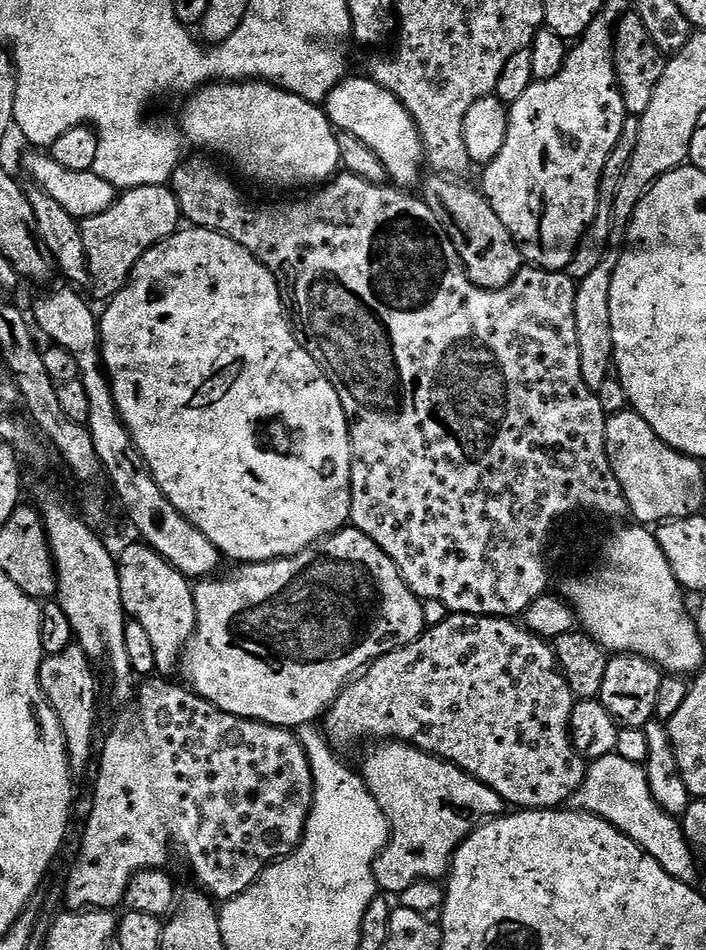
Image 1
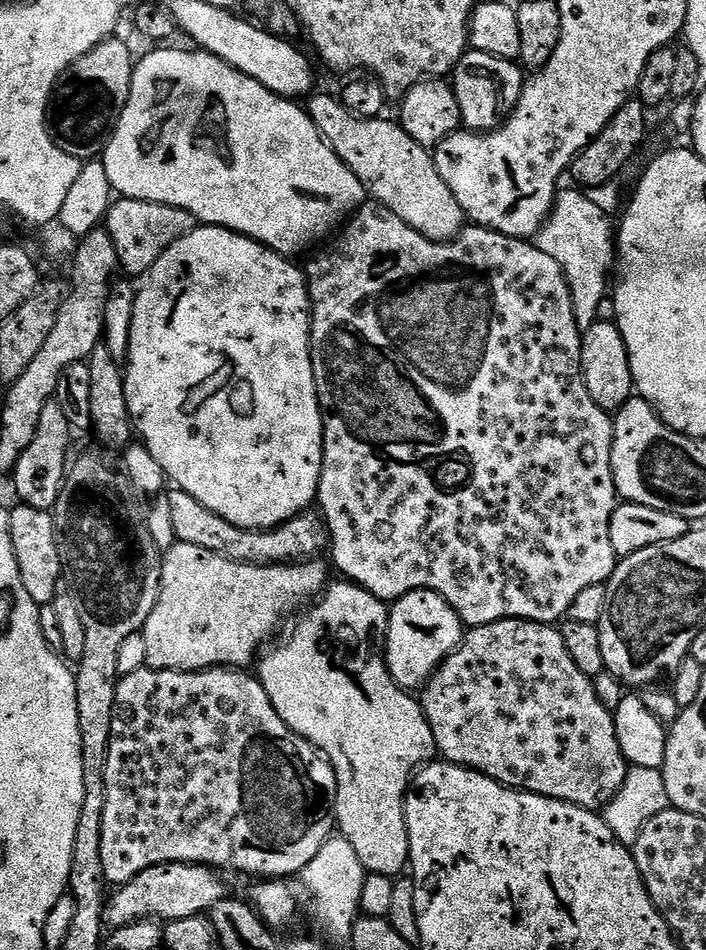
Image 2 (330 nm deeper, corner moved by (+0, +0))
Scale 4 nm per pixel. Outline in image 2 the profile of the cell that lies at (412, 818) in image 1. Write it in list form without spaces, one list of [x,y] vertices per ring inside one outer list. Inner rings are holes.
[[[332,582],[325,587],[319,599],[299,617],[301,620],[297,622],[292,637],[285,644],[280,644],[277,648],[269,647],[267,649],[269,652],[266,653],[267,651],[265,651],[259,657],[260,672],[258,671],[258,679],[261,686],[266,690],[274,710],[278,710],[278,718],[282,718],[282,722],[286,722],[286,726],[290,726],[290,730],[294,730],[294,734],[306,738],[315,748],[320,749],[332,764],[332,769],[336,775],[336,828],[339,835],[344,836],[346,842],[350,842],[350,846],[354,846],[354,854],[358,854],[358,862],[362,862],[365,873],[382,874],[383,876],[396,878],[410,864],[408,858],[408,851],[410,850],[408,827],[404,821],[404,798],[408,795],[410,781],[414,773],[437,755],[436,743],[434,742],[434,734],[428,725],[428,720],[424,716],[424,709],[420,707],[419,699],[411,691],[397,686],[390,674],[388,665],[384,662],[384,638],[388,631],[389,605],[354,583],[339,583]]]

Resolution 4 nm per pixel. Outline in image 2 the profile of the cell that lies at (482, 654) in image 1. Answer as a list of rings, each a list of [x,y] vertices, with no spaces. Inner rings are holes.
[[[499,620],[486,626],[468,628],[460,645],[442,661],[440,667],[424,685],[419,702],[420,707],[424,709],[424,716],[428,720],[430,730],[434,734],[437,753],[447,763],[460,764],[463,768],[472,768],[475,772],[490,777],[491,780],[505,784],[507,788],[533,792],[539,796],[561,800],[579,808],[603,810],[614,798],[614,794],[618,794],[618,790],[622,790],[622,782],[626,782],[626,774],[630,765],[622,754],[622,746],[618,746],[614,712],[607,709],[606,706],[602,706],[602,702],[598,702],[598,694],[594,694],[592,677],[582,674],[582,670],[578,670],[574,658],[570,658],[570,650],[566,650],[566,642],[562,642],[559,627],[550,624],[535,624],[533,620]]]

